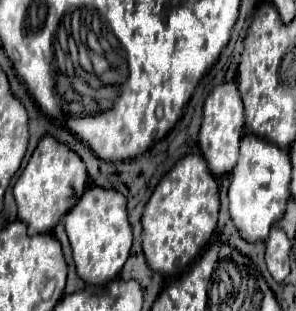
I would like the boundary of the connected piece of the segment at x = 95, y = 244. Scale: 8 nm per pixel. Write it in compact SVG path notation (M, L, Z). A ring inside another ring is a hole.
M99 186L87 188L75 208L65 216L65 230L73 248L77 274L87 284L107 284L119 276L131 250L131 224L127 220L127 200L117 190Z

